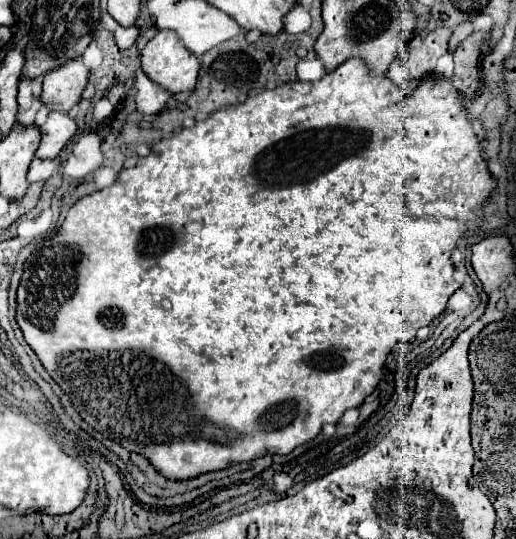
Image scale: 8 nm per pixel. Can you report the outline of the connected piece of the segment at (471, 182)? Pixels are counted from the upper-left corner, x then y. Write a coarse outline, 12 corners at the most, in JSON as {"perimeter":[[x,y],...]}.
{"perimeter":[[359,57],[153,145],[17,323],[189,479],[359,407],[497,187]]}

